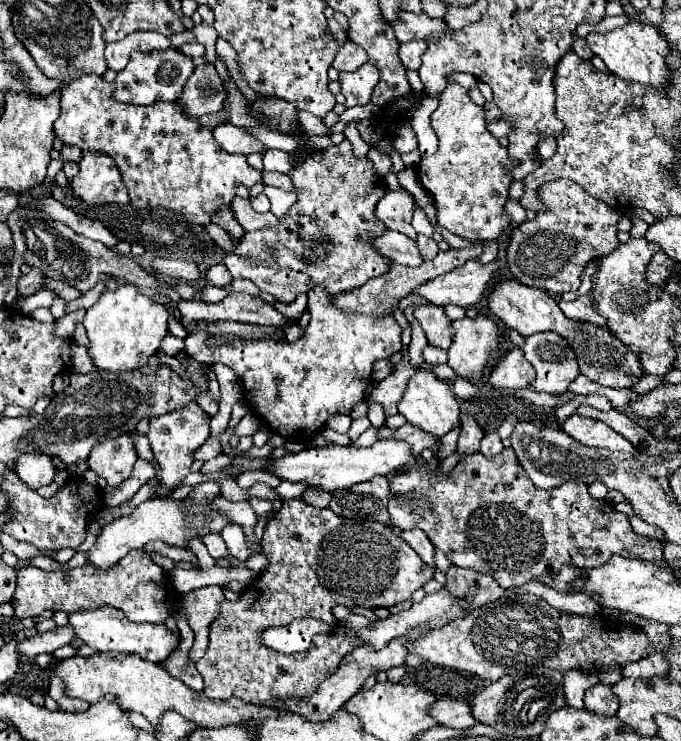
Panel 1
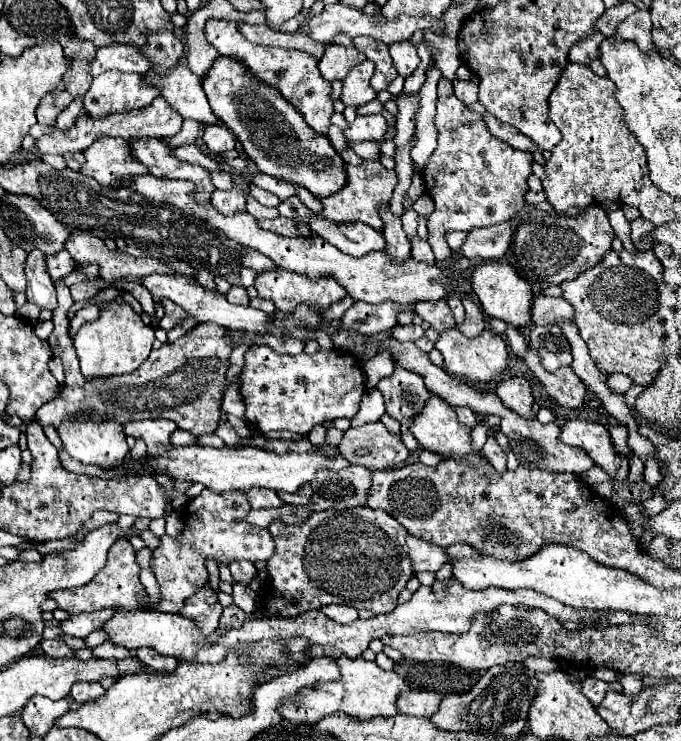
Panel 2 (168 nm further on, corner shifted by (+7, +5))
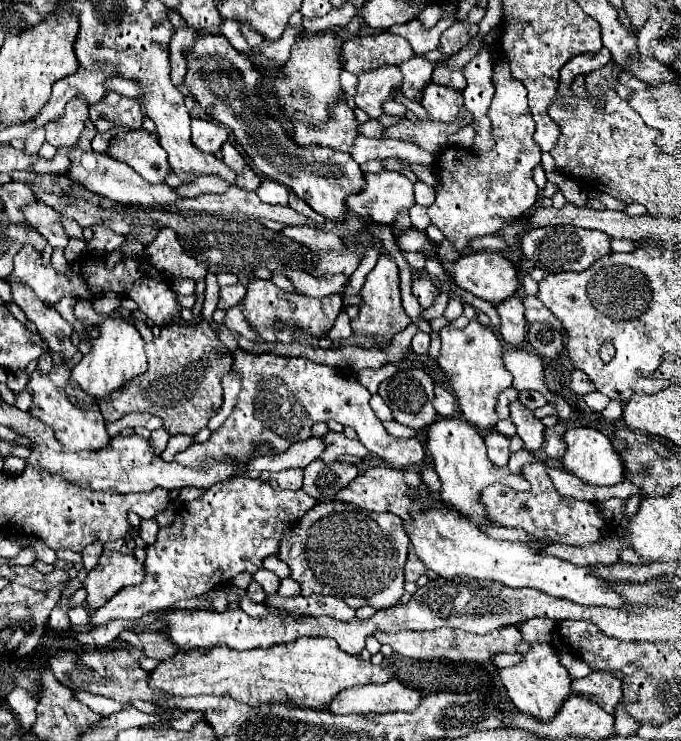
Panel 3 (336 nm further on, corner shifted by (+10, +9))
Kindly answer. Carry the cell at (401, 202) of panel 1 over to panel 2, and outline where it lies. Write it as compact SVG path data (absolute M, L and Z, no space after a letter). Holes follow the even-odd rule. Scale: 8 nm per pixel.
M389 206L381 208L381 218L385 222L383 226L383 236L387 240L387 256L391 256L391 260L407 260L407 256L411 256L411 242L407 238L407 234L401 228L401 218L393 216L389 212Z

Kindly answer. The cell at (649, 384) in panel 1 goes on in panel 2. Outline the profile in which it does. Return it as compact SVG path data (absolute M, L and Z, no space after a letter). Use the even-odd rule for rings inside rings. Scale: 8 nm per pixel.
M611 374L611 376L607 376L607 388L611 390L611 392L615 392L615 394L623 394L623 392L627 392L629 388L631 388L631 378L627 378L627 376L623 376L623 374Z

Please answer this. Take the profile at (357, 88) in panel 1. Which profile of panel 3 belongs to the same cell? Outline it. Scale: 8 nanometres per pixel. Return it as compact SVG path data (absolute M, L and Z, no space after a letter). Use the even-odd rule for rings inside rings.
M384 64L372 70L366 70L358 76L358 88L354 102L358 108L368 112L370 118L382 114L382 102L392 98L392 90L400 88L400 72L396 66Z

